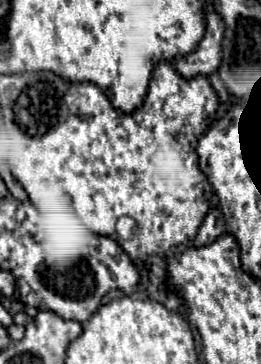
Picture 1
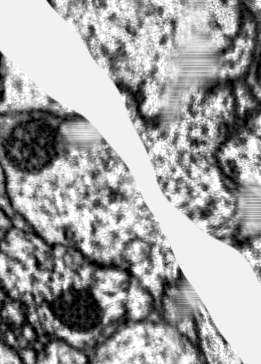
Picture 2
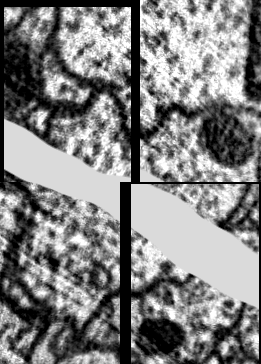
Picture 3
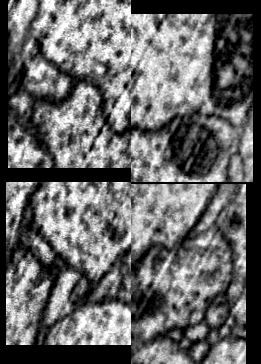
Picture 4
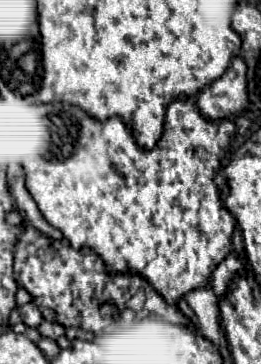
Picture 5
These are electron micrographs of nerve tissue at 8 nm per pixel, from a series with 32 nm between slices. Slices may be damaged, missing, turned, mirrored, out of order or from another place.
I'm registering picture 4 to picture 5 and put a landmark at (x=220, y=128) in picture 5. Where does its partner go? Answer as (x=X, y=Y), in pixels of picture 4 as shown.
(x=48, y=114)

